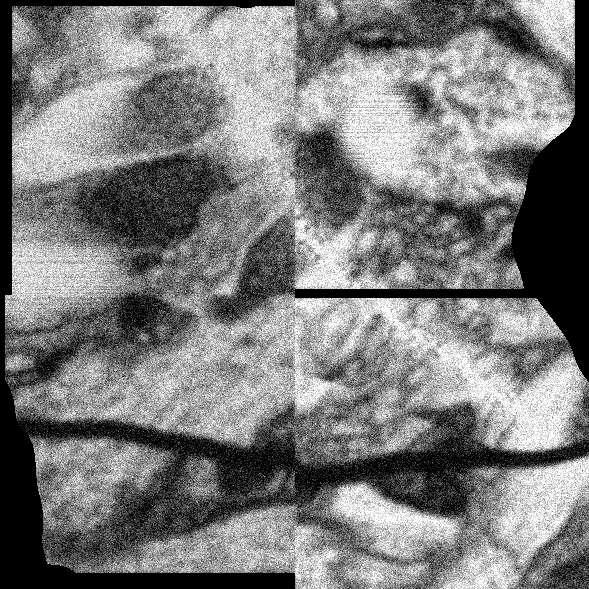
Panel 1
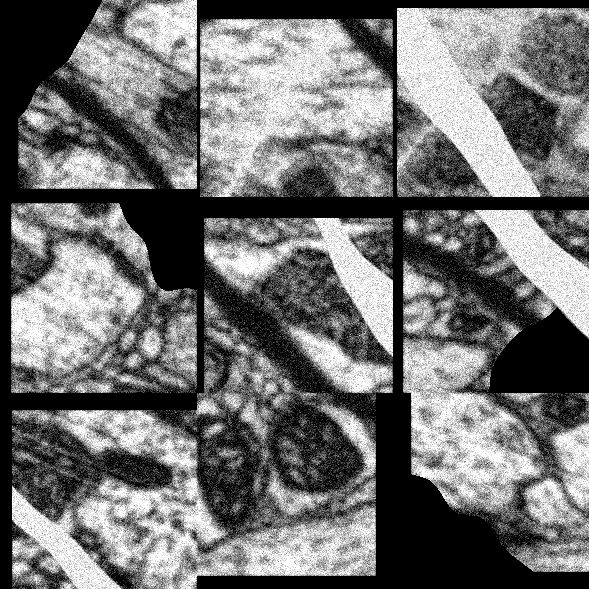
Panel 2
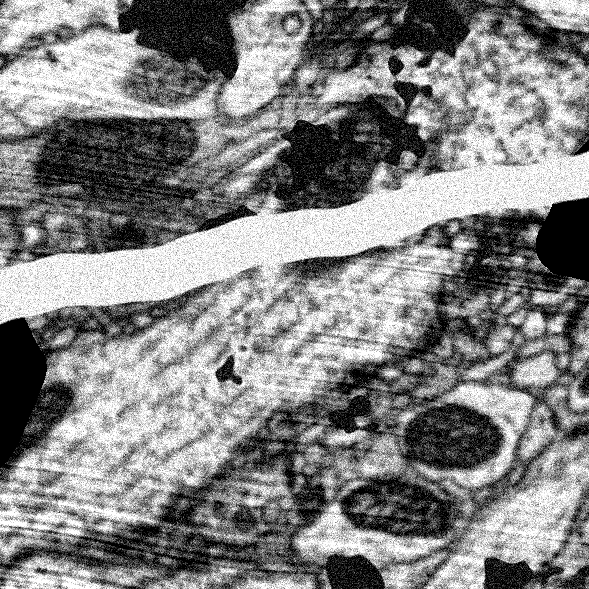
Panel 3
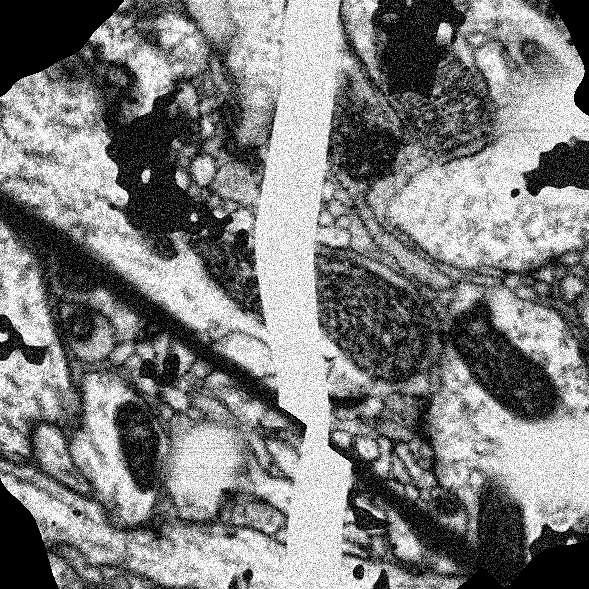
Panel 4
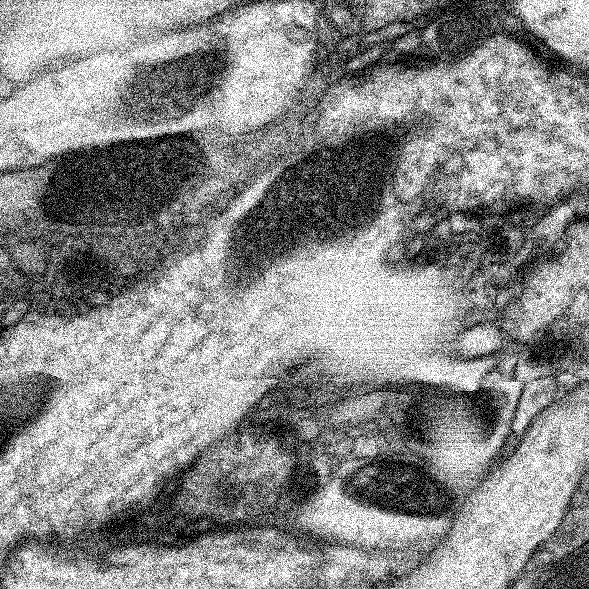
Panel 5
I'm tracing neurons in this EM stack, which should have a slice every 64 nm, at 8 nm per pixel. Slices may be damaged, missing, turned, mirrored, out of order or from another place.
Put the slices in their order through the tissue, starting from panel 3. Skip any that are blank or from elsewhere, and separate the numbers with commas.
3, 5, 2, 1, 4

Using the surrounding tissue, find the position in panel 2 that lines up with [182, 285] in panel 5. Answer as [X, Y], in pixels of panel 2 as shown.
[223, 265]

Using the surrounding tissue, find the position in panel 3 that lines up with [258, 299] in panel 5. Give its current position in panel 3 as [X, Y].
[306, 321]

